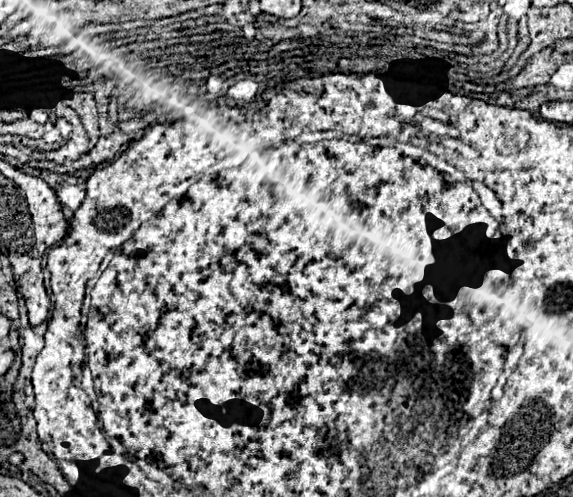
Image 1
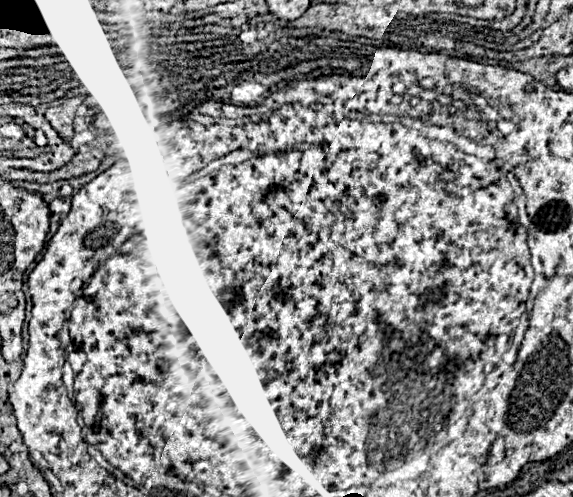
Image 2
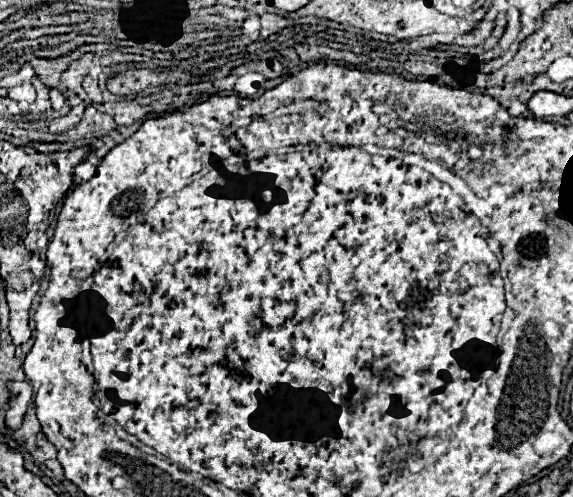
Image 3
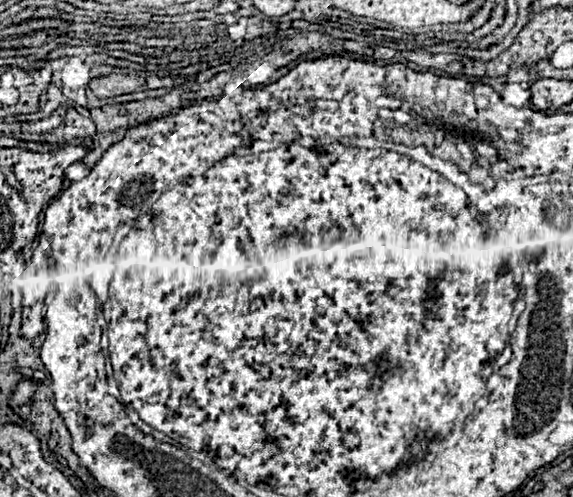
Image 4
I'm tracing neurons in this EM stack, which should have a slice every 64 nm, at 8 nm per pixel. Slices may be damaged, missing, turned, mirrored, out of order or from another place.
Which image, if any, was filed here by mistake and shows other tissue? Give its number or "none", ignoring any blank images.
none

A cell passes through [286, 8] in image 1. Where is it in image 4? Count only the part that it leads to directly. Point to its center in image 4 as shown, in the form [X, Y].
[268, 3]

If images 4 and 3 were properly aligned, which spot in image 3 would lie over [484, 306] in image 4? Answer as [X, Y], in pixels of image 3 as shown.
[469, 314]

